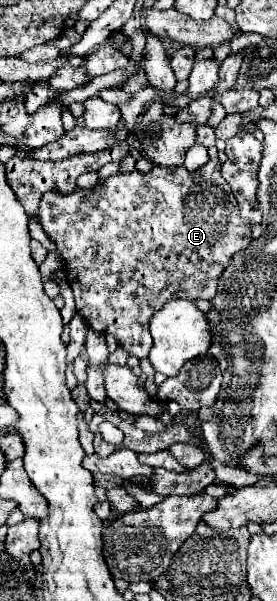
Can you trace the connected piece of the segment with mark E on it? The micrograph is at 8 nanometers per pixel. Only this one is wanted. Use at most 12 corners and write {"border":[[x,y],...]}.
{"border":[[214,158],[38,220],[76,310],[140,360],[168,300],[212,300],[252,224]]}

